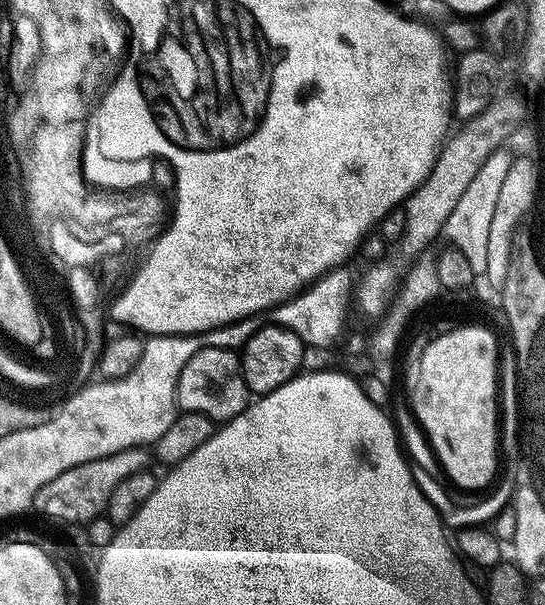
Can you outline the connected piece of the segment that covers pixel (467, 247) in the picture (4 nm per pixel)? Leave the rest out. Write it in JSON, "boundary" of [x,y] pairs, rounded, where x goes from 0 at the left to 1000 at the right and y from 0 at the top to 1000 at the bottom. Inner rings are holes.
{"boundary":[[[919,243],[895,256],[866,302],[853,311],[851,322],[839,331],[831,352],[822,355],[817,369],[815,392],[872,441],[890,441],[895,435],[895,380],[903,370],[903,354],[910,350],[910,329],[917,324],[925,296],[932,291],[932,276],[939,276],[947,261],[945,255],[936,255],[930,246]]]}

